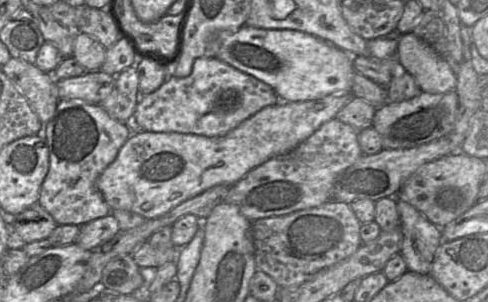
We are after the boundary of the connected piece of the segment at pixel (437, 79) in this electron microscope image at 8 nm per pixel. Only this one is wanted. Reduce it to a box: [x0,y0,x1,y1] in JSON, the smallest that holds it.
[398,32,456,94]

